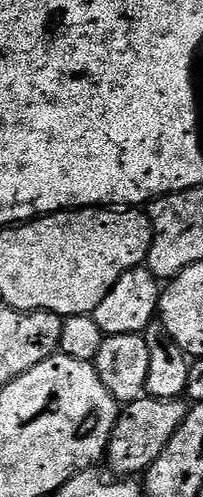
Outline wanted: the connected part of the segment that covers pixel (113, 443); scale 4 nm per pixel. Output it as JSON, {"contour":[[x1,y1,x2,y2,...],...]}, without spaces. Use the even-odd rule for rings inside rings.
{"contour":[[143,396,129,403,115,424,110,443,106,446,104,458,107,463,110,461,114,469,111,471,118,476,138,476,149,470,164,448,168,448,168,440,176,436,180,424,186,419,187,409,187,403,177,398]]}

